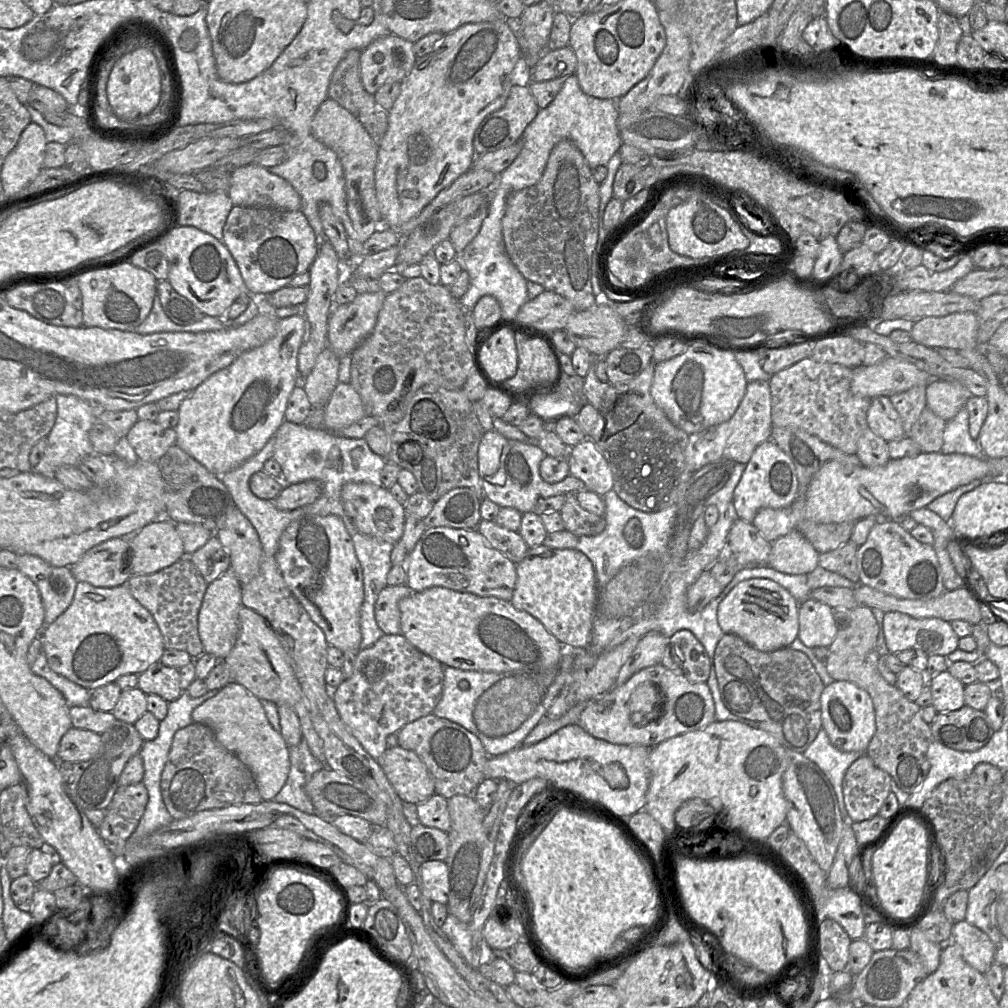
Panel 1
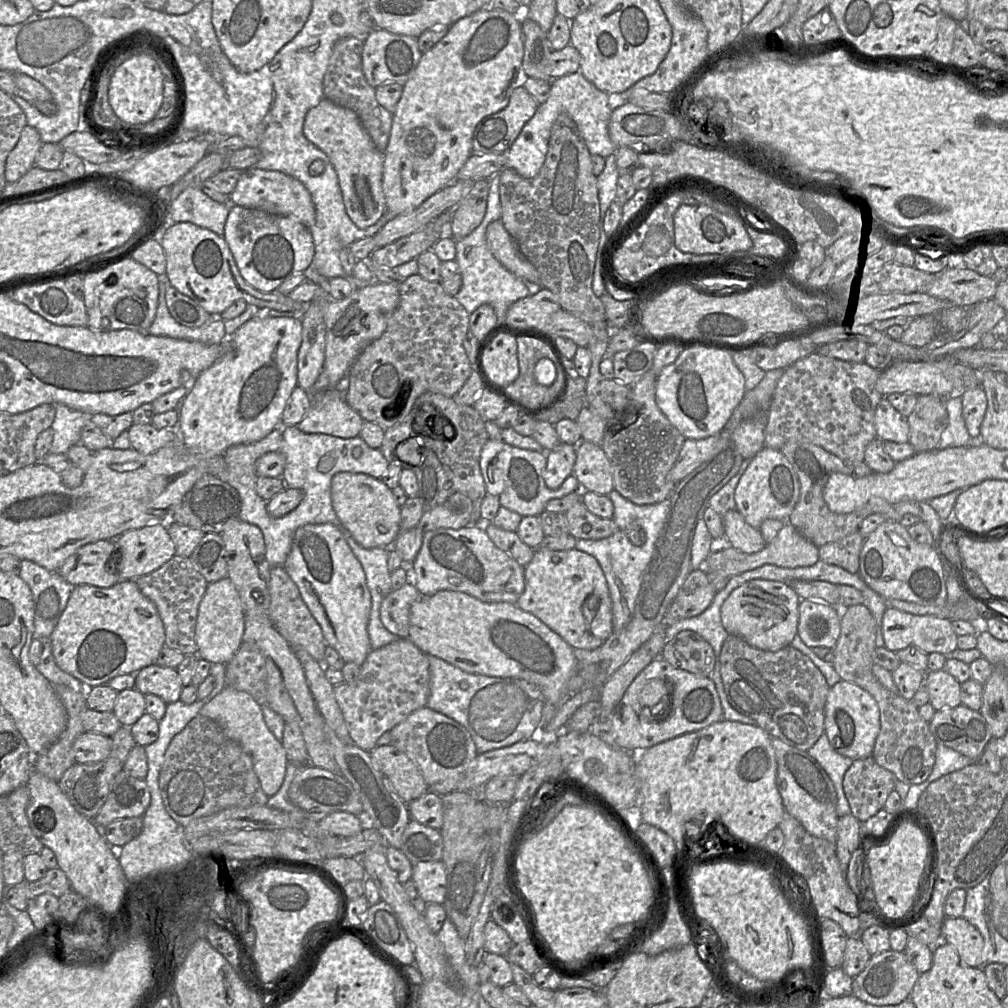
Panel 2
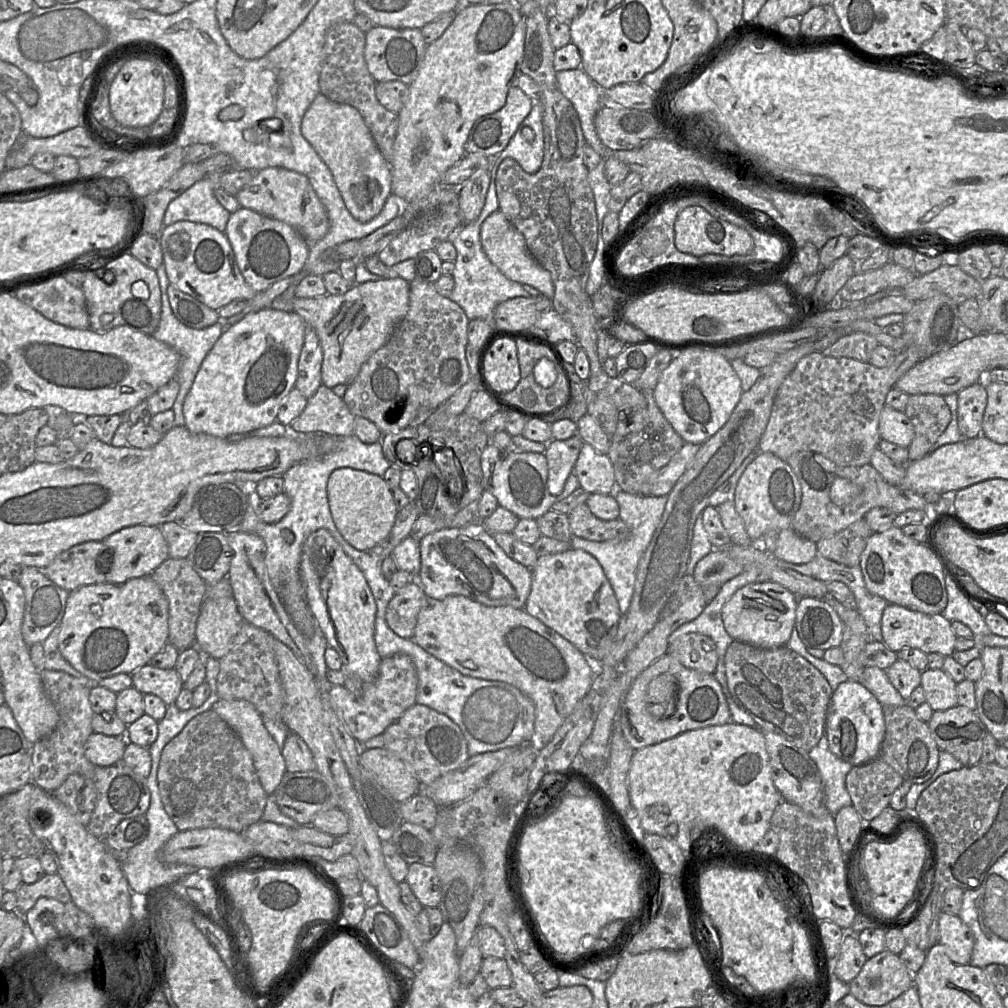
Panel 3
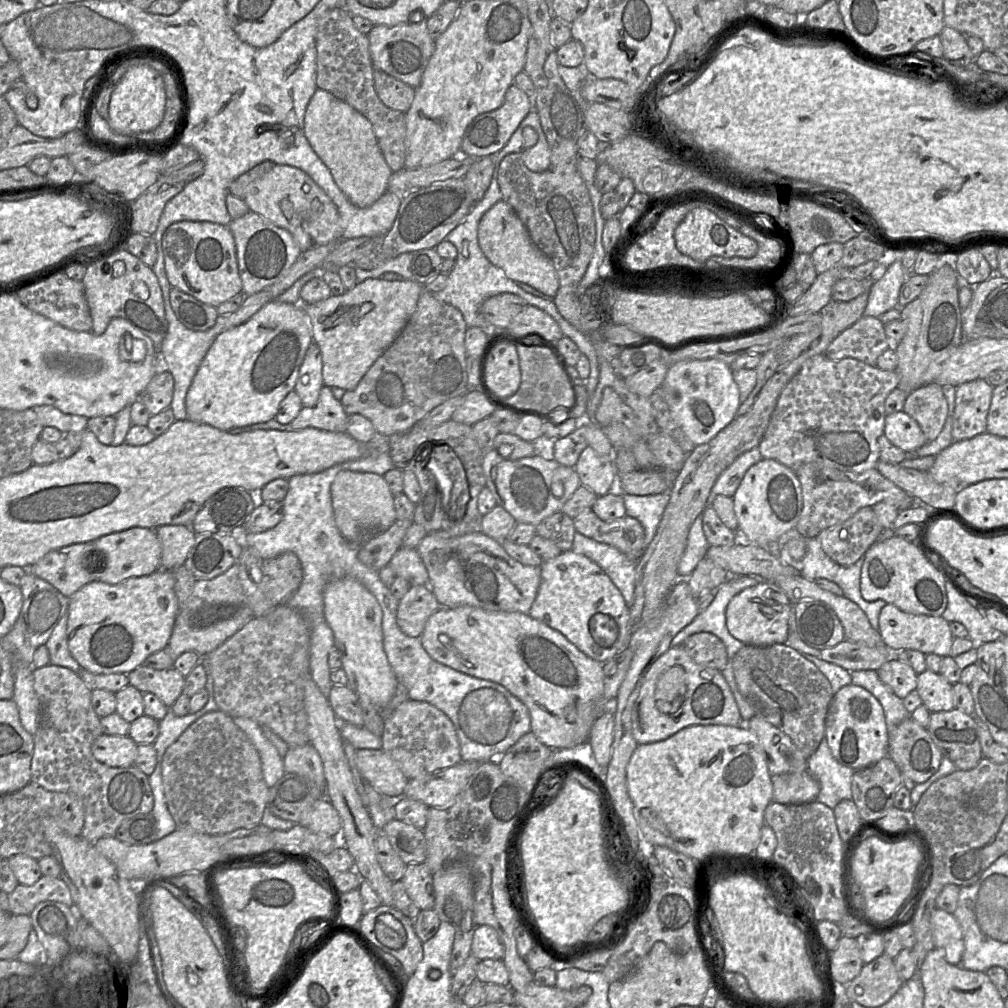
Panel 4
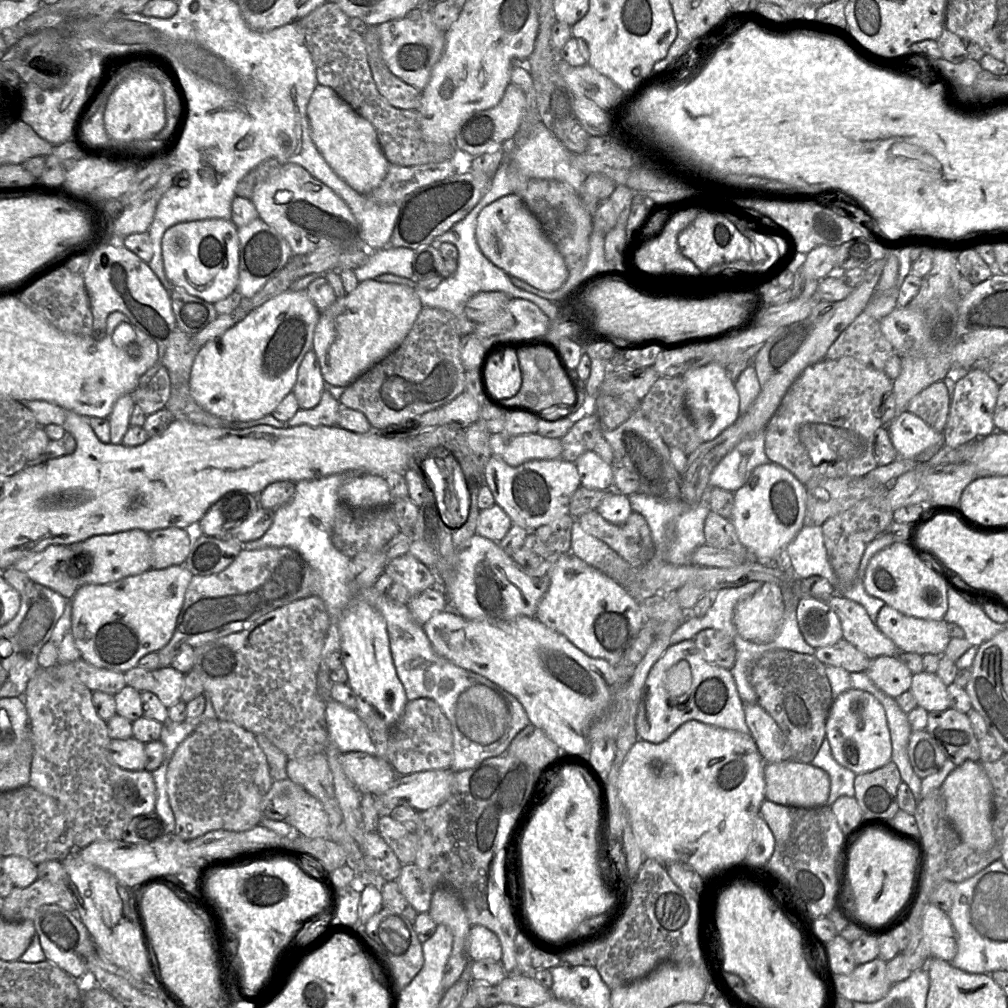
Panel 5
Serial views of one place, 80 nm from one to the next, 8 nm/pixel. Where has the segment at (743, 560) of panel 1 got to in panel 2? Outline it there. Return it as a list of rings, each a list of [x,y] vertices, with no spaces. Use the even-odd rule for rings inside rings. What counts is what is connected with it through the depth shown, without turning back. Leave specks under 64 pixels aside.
[[[736,509],[727,511],[722,521],[726,545],[746,554],[757,553],[767,545],[760,530],[750,526]]]

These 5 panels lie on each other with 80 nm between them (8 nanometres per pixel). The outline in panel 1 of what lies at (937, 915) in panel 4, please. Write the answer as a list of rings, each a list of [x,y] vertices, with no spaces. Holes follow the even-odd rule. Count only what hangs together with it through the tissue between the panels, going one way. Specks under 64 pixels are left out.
[[[966,920],[953,922],[952,939],[962,948],[964,960],[981,973],[994,963],[995,947],[988,935]]]

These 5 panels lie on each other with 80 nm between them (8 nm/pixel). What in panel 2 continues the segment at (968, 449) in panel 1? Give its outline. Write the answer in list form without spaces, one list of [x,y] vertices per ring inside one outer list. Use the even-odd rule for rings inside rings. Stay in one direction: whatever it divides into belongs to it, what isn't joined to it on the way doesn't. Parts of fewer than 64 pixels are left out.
[[[960,396],[946,399],[948,426],[943,431],[937,449],[973,445],[973,439],[966,428],[962,415],[962,400]]]

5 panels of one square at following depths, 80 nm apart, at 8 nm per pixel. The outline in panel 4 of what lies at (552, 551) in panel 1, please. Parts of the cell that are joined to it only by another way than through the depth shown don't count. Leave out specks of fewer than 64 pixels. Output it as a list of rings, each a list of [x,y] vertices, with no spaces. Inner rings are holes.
[[[572,550],[543,561],[541,582],[528,615],[562,633],[582,653],[605,663],[630,644],[629,607],[608,575],[592,560]]]

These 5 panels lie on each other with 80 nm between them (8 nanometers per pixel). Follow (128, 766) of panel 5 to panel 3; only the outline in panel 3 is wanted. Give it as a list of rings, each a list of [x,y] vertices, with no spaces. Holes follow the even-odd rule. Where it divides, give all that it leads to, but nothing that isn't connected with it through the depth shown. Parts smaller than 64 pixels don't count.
[[[94,732],[85,743],[85,757],[101,767],[122,764],[126,745],[125,737],[112,737]]]

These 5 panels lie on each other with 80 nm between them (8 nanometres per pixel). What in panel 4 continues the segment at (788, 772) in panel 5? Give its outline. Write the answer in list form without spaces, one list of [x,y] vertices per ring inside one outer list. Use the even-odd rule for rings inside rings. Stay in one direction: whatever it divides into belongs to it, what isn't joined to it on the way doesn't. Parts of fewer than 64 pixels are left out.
[[[808,771],[772,776],[773,801],[780,804],[806,804],[816,801],[820,785]]]

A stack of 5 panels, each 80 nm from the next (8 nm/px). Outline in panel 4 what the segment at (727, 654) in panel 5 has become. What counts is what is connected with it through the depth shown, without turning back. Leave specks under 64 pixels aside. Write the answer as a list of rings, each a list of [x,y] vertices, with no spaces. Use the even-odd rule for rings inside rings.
[[[699,632],[687,637],[682,647],[698,665],[722,671],[728,661],[724,643],[709,632]]]

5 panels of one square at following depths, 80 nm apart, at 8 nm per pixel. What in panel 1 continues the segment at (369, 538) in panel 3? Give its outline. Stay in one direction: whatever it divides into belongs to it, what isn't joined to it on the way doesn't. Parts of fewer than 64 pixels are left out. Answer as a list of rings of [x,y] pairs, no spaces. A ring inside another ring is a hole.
[[[348,482],[342,486],[341,500],[345,513],[362,534],[396,544],[403,535],[406,513],[401,505],[385,487],[365,482]]]

